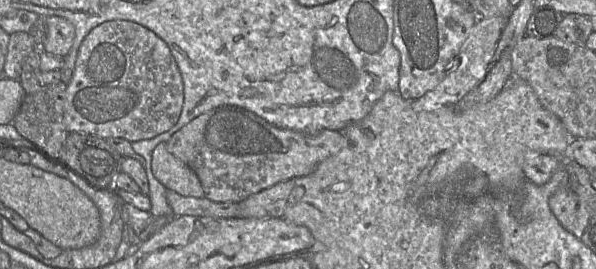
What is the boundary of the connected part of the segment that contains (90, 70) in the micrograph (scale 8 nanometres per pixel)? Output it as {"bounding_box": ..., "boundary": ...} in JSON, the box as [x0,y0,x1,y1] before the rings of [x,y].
{"bounding_box":[64,20,184,142],"boundary":[[[111,20],[94,27],[82,41],[75,61],[73,74],[65,91],[64,124],[68,132],[80,132],[102,138],[124,138],[130,142],[151,139],[170,130],[178,121],[184,100],[183,81],[174,57],[167,44],[154,32],[132,21]]]}

